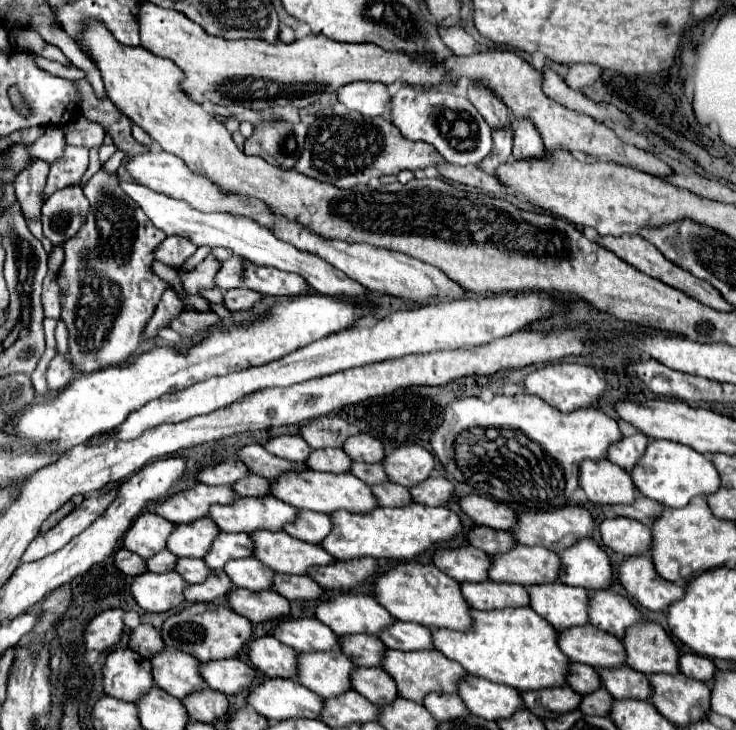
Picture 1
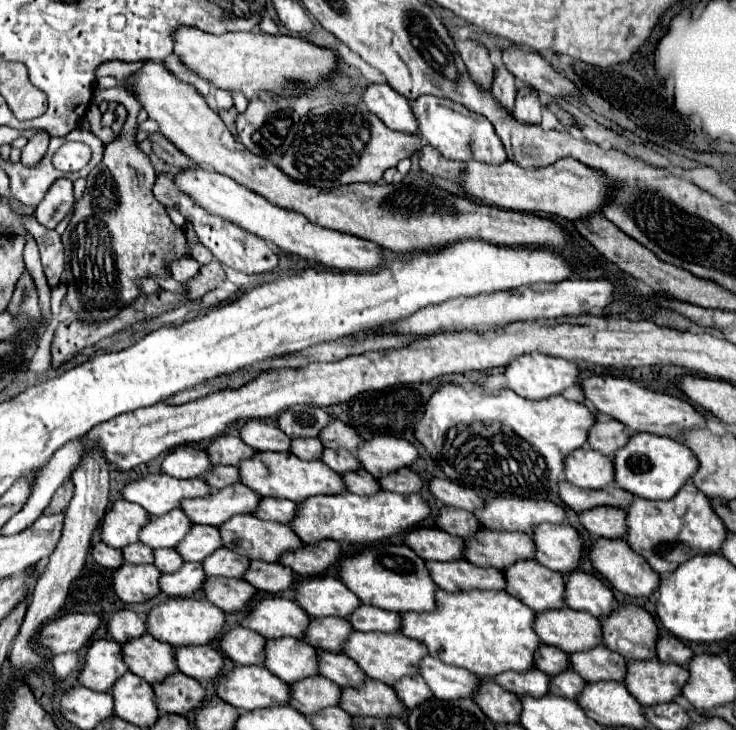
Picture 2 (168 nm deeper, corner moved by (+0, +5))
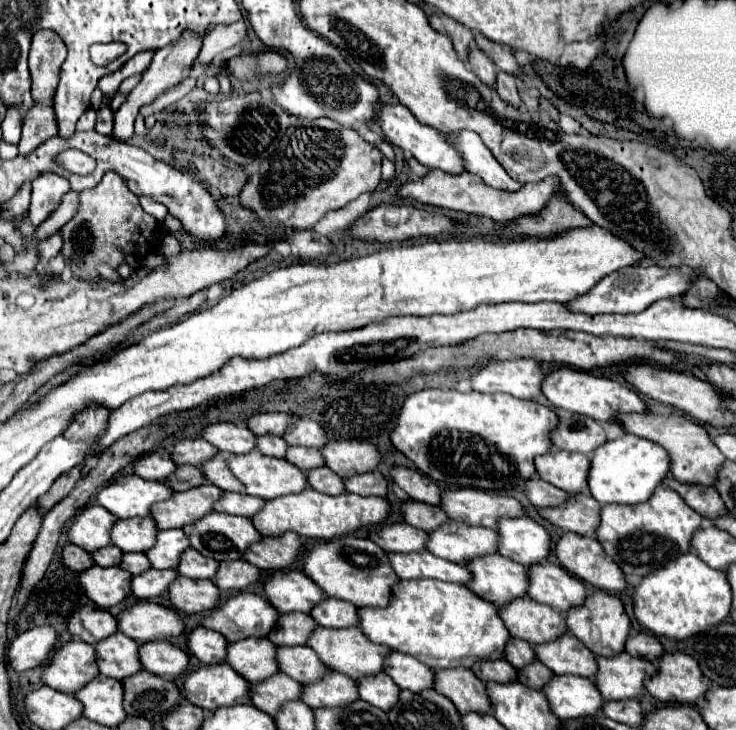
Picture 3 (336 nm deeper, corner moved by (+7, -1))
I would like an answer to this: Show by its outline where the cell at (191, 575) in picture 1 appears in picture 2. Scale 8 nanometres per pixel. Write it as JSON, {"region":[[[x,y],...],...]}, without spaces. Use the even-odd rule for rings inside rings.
{"region":[[[155,550],[155,560],[153,560],[155,568],[159,568],[159,572],[175,572],[181,568],[183,560],[177,554],[177,550]]]}

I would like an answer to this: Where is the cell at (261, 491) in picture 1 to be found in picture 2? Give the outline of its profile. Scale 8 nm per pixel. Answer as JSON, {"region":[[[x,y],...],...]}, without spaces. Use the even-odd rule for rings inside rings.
{"region":[[[211,466],[211,472],[207,472],[207,476],[203,476],[203,480],[213,490],[219,490],[219,488],[239,482],[239,472],[235,466]]]}

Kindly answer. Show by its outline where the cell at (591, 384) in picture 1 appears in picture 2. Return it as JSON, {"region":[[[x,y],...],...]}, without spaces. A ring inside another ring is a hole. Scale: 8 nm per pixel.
{"region":[[[541,352],[519,356],[505,366],[505,386],[529,400],[557,396],[579,382],[579,370],[569,360],[541,356]]]}

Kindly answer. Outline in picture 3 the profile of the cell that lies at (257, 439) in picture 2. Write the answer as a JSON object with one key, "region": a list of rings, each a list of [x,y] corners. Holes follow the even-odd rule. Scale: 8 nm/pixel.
{"region":[[[232,422],[208,424],[202,432],[202,438],[212,442],[218,450],[234,454],[248,454],[256,448],[256,434],[248,430],[248,426]]]}

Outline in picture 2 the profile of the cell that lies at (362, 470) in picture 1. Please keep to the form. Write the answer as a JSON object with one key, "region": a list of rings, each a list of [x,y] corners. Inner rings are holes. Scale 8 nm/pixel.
{"region":[[[323,448],[323,456],[319,458],[323,460],[323,464],[327,464],[329,468],[333,468],[335,472],[343,474],[343,472],[353,472],[353,470],[359,470],[359,462],[353,458],[351,452],[347,450],[331,450],[331,448]]]}

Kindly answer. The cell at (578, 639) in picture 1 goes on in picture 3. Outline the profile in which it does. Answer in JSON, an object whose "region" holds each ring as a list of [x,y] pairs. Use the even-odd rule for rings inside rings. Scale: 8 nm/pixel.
{"region":[[[528,596],[518,598],[512,602],[512,606],[500,608],[500,616],[504,618],[512,638],[526,640],[532,646],[554,642],[568,632],[568,624],[562,612],[538,604]]]}

